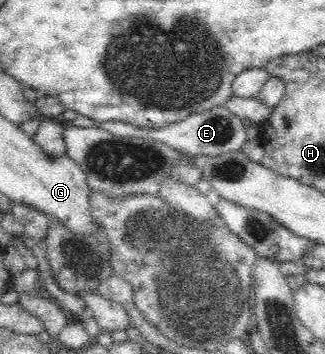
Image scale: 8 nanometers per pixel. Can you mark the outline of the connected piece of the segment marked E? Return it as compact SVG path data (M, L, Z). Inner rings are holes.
M225 104L207 111L192 113L181 121L155 129L135 126L125 121L103 121L103 123L96 121L95 125L117 137L143 138L158 141L171 147L171 149L194 155L194 157L205 157L205 155L217 157L217 155L229 153L229 151L241 151L243 145L247 143L245 121L231 113L231 110Z

